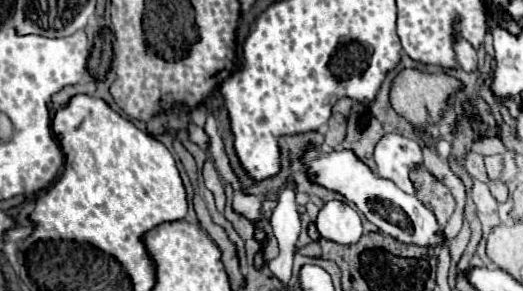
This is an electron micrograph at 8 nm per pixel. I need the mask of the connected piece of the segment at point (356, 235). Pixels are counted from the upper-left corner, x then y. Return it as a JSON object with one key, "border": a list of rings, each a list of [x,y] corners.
{"border":[[[343,201],[325,203],[319,211],[315,225],[323,239],[329,239],[341,245],[353,245],[363,235],[359,213]]]}

